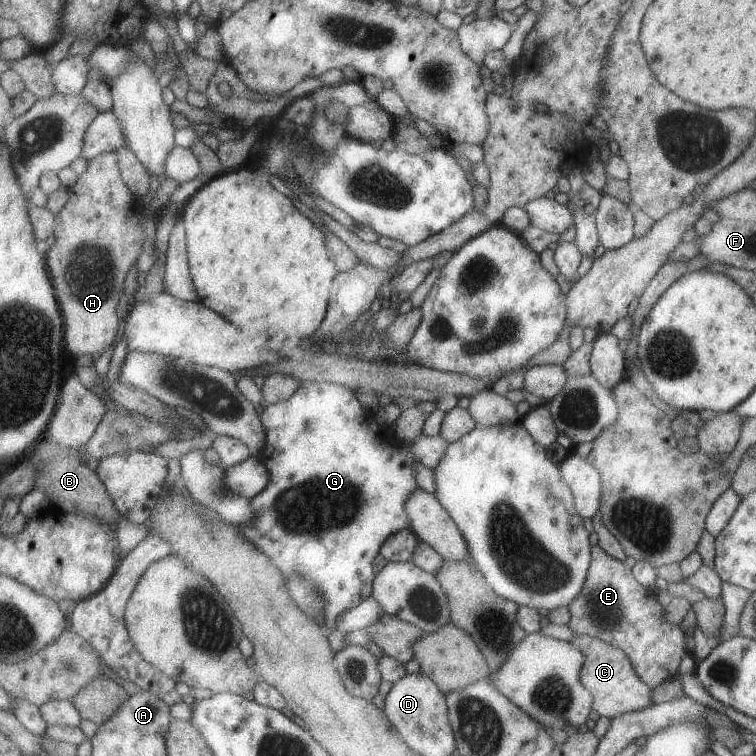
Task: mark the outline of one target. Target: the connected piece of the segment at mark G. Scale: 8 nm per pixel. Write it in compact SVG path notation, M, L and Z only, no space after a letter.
M303 381L299 386L299 390L295 392L295 396L288 401L281 401L277 404L270 404L264 409L262 420L266 431L268 432L268 443L265 452L261 456L261 460L265 462L265 466L269 469L271 478L269 486L266 486L263 492L260 492L255 498L251 498L253 507L253 520L249 524L239 524L239 530L243 534L243 538L247 542L251 542L253 546L257 546L261 552L265 552L269 558L281 569L281 572L289 578L289 576L305 576L305 580L309 580L317 592L321 594L323 602L325 602L324 622L329 630L337 629L337 618L348 610L364 603L374 590L374 580L376 579L375 568L373 562L379 556L380 548L385 544L385 540L393 534L401 530L411 529L411 520L409 520L407 508L407 500L419 491L421 488L417 482L417 474L415 474L415 462L418 462L411 446L401 442L392 434L388 428L384 427L377 421L376 413L369 412L363 408L363 404L359 402L357 394L350 386L330 383L327 381Z

